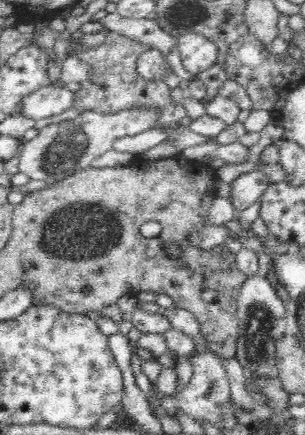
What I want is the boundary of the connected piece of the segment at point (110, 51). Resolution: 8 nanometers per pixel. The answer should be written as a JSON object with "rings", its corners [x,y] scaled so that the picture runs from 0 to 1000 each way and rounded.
{"rings":[[[364,71],[331,106],[266,122],[256,131],[272,143],[295,147],[308,163],[289,186],[266,191],[262,207],[243,211],[246,230],[236,246],[275,255],[377,262],[479,244],[528,253],[525,280],[531,285],[577,285],[610,267],[610,251],[597,239],[580,248],[574,239],[561,237],[561,205],[541,189],[525,184],[475,186],[449,166],[449,136],[495,113],[495,103],[469,101],[462,94],[449,97],[393,74]]]}

